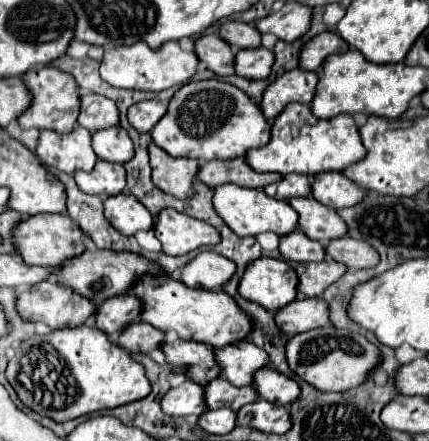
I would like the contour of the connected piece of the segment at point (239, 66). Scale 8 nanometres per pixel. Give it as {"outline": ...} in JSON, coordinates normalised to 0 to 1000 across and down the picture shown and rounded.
{"outline":[[[573,109],[550,122],[550,168],[578,181],[620,181],[634,163],[639,118],[620,109]]]}

